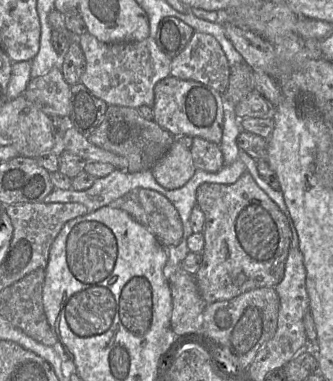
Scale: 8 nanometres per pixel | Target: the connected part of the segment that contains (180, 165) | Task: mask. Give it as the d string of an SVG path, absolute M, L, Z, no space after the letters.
M176 139L151 171L157 183L162 187L177 189L190 180L196 167L190 149L180 144Z

